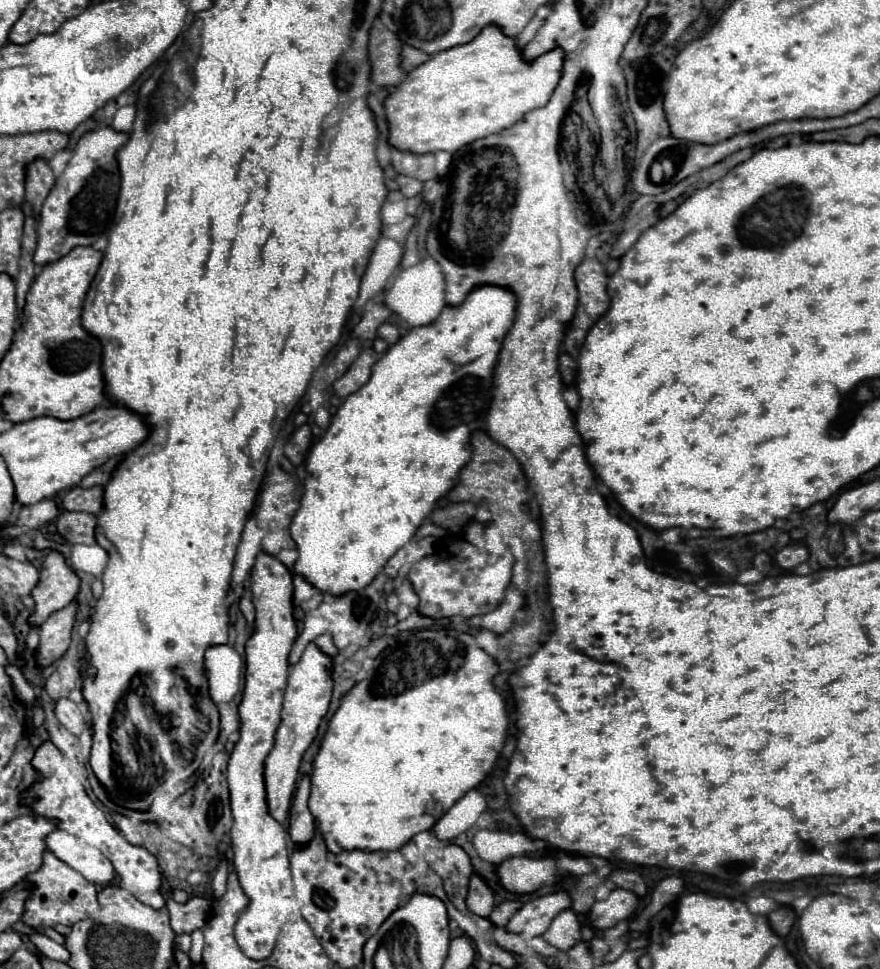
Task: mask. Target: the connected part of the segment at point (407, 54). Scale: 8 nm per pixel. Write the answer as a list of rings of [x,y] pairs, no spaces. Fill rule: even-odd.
[[[403,46],[401,48],[401,68],[403,72],[411,72],[413,68],[417,68],[419,64],[423,64],[429,56],[417,48],[411,48],[411,46]]]

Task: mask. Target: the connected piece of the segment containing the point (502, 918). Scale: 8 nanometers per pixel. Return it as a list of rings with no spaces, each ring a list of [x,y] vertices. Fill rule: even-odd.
[[[503,902],[497,908],[493,908],[493,912],[489,916],[489,922],[493,926],[497,926],[497,928],[503,928],[517,910],[519,910],[519,904],[517,902]]]

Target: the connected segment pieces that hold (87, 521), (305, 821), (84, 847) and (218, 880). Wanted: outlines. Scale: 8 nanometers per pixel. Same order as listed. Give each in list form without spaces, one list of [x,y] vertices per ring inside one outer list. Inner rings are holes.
[[[61,512],[61,522],[71,528],[67,540],[71,544],[93,544],[95,516],[89,512]]]
[[[303,778],[297,786],[297,794],[291,806],[291,816],[289,816],[289,838],[297,846],[305,846],[313,840],[315,836],[315,820],[307,808],[307,798],[309,798],[309,778]]]
[[[53,830],[45,836],[45,846],[65,864],[69,864],[73,870],[77,870],[83,878],[89,882],[105,884],[113,878],[113,866],[111,862],[93,846],[79,842],[75,836]]]
[[[225,858],[219,864],[211,886],[213,886],[213,898],[221,898],[225,894],[225,890],[227,890],[227,860]]]

